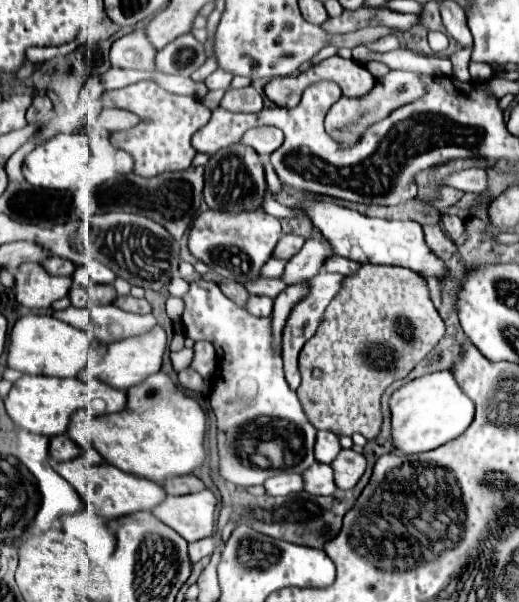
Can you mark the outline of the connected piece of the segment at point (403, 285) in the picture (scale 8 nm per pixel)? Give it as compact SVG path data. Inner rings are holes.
M369 262L361 264L355 274L347 276L347 282L343 282L343 290L339 290L339 294L331 300L331 306L327 306L323 324L319 324L319 330L305 342L299 354L301 386L297 388L297 396L301 400L303 412L319 430L331 430L345 436L359 432L367 440L375 438L381 426L381 394L391 382L405 378L443 336L445 324L437 314L437 308L429 300L427 284L419 274L399 266L379 266ZM313 368L323 370L323 378L315 380L311 376Z

